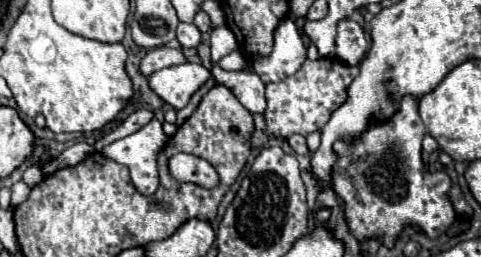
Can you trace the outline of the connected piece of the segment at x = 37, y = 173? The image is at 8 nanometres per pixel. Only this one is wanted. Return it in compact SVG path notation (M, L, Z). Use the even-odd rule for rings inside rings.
M33 165L29 167L25 173L23 173L23 181L29 185L29 187L35 187L39 181L43 181L43 171L39 165Z

